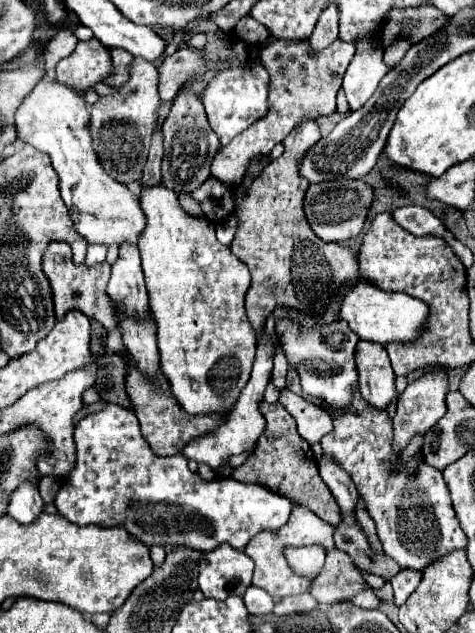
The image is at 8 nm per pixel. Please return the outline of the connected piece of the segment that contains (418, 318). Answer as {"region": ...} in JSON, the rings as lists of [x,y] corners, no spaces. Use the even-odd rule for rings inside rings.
{"region":[[[367,281],[355,283],[343,297],[339,307],[339,317],[349,323],[349,329],[359,335],[361,339],[375,341],[375,343],[391,343],[391,341],[411,341],[419,337],[421,325],[429,315],[429,307],[405,293],[389,293],[375,289]]]}

